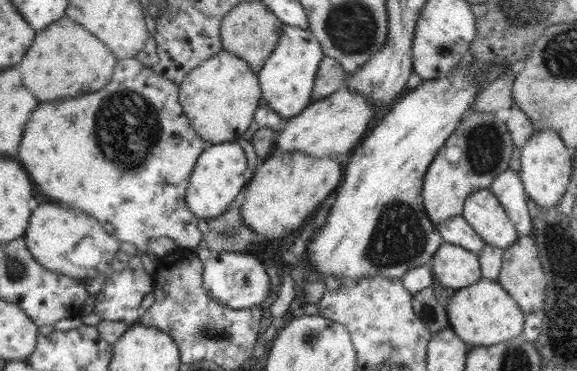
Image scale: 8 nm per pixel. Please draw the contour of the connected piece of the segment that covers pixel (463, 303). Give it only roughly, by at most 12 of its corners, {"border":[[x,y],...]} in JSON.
{"border":[[481,277],[445,310],[470,347],[523,334],[525,314],[495,280]]}

